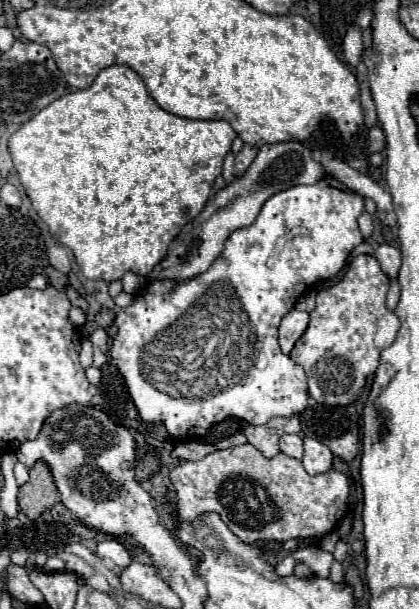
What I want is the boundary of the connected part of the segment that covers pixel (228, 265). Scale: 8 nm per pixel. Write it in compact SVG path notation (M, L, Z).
M325 177L315 185L297 185L297 187L289 187L287 191L281 191L273 197L269 197L259 215L257 221L251 227L243 227L237 229L229 235L229 239L225 241L225 249L223 253L213 261L213 265L191 279L181 279L181 281L149 281L149 285L143 289L143 293L133 297L133 303L125 309L121 309L115 317L115 325L119 327L117 337L113 339L111 345L111 359L117 365L119 373L125 379L125 385L139 409L139 415L143 421L151 421L151 423L163 423L169 431L171 439L185 439L187 431L193 427L195 435L201 437L209 431L211 425L227 419L227 417L237 417L237 419L245 419L249 425L263 425L273 417L289 417L295 413L301 413L307 407L307 377L303 367L299 367L289 355L283 355L277 343L277 331L279 331L279 323L281 319L295 307L297 299L309 291L311 285L315 285L317 281L325 281L325 279L333 279L337 275L337 271L341 271L345 267L347 255L351 253L351 249L359 243L363 243L363 235L359 231L357 219L361 215L361 211L365 211L363 207L363 197L359 193L353 193L349 187L341 185L341 187L333 187L333 183L339 183L333 177Z

